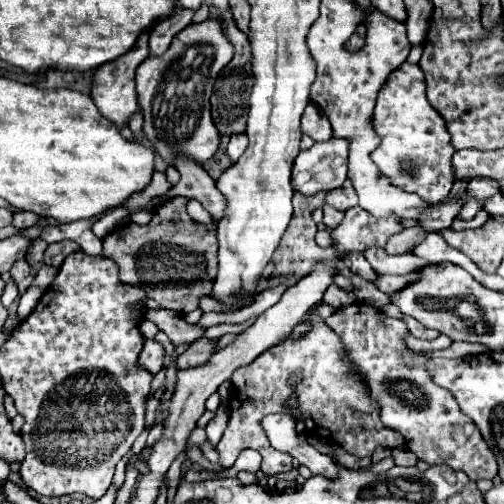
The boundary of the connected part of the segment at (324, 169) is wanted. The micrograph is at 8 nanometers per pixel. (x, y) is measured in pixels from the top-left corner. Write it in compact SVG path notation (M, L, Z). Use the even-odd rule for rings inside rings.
M330 138L326 142L316 142L308 150L300 150L292 166L292 188L300 194L316 194L320 190L340 188L347 179L349 142L340 138Z

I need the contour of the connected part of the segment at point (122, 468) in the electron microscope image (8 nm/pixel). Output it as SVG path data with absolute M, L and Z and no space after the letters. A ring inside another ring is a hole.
M129 450L128 453L120 460L120 462L116 466L116 471L113 477L112 483L118 488L121 488L122 484L125 481L125 471L126 471L126 464L129 462L130 458L132 457L132 450Z

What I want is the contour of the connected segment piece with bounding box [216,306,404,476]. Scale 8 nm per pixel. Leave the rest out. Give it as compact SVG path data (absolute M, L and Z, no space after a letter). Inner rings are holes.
M316 306L306 312L306 320L310 322L310 330L306 334L298 338L286 336L286 340L266 350L252 364L234 370L230 380L236 394L230 398L230 420L216 446L216 450L220 452L220 464L224 468L230 468L244 448L254 448L262 454L262 470L268 472L270 476L292 470L292 458L270 446L266 434L262 434L260 424L266 414L276 412L292 414L292 418L298 420L296 412L294 410L290 412L288 408L292 394L296 396L296 410L300 412L300 418L304 420L308 434L338 442L346 452L354 456L370 456L378 446L384 448L404 446L402 434L386 428L380 422L378 410L368 398L362 380L356 376L354 366L342 360L340 338L316 312ZM294 370L302 370L302 384L296 392L292 392L292 388L286 384L288 376Z

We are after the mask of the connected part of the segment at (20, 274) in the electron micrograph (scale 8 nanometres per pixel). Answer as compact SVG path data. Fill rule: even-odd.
M18 260L18 262L12 266L10 274L12 274L14 282L20 282L20 280L24 280L24 278L30 274L30 264L28 264L26 260Z

